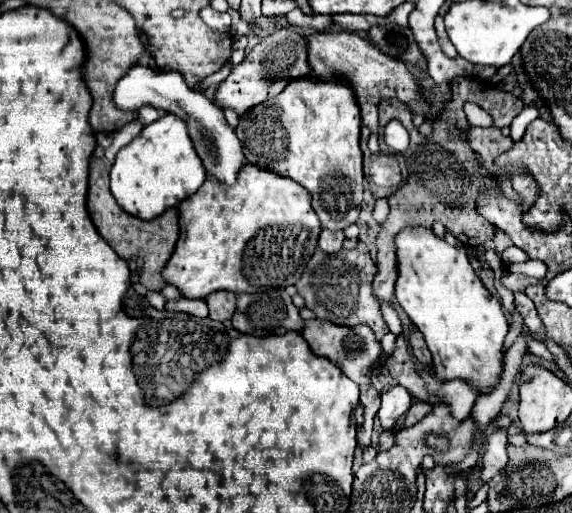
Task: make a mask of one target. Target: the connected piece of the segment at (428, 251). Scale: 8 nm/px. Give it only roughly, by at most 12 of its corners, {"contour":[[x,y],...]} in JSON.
{"contour":[[431,227],[395,237],[395,297],[433,373],[489,391],[509,323]]}

